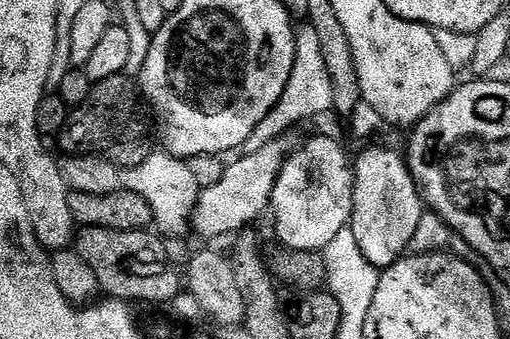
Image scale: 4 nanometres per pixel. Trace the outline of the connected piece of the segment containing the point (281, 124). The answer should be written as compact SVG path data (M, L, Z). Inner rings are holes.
M309 25L300 26L295 32L295 60L293 73L289 73L289 81L273 109L263 118L262 127L253 129L249 141L245 145L246 153L257 153L257 149L269 145L269 141L280 139L288 134L298 123L306 119L315 119L318 115L330 112L334 108L333 85L329 85L329 69L325 69L325 60L321 58L321 45L317 33Z

